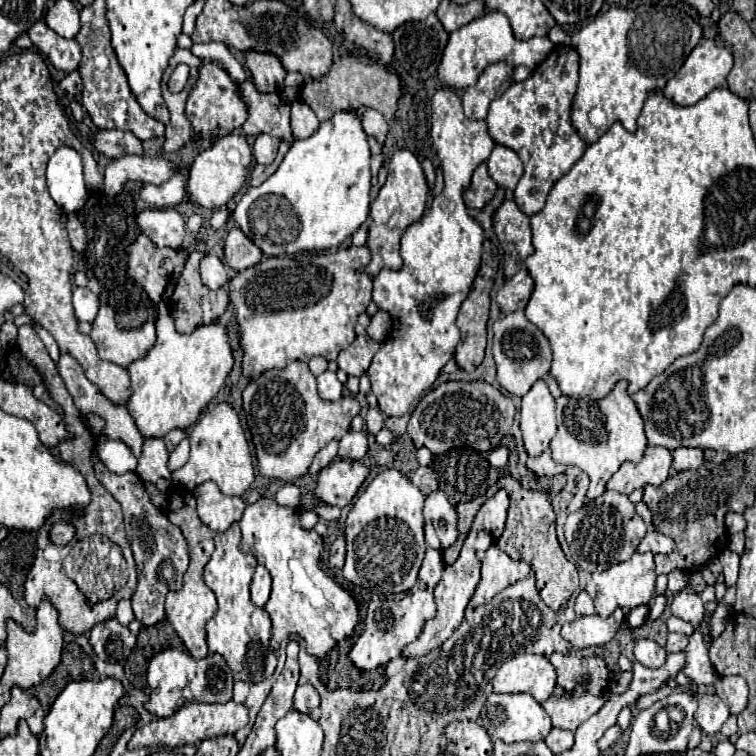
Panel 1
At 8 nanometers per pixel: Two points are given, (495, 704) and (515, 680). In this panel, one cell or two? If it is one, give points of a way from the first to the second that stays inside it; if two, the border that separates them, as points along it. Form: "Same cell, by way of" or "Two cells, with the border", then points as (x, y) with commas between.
Two cells, with the border (491, 691), (493, 691), (494, 693), (503, 694), (527, 693), (532, 695), (532, 697), (534, 697), (534, 699), (536, 699), (538, 703), (542, 704)

